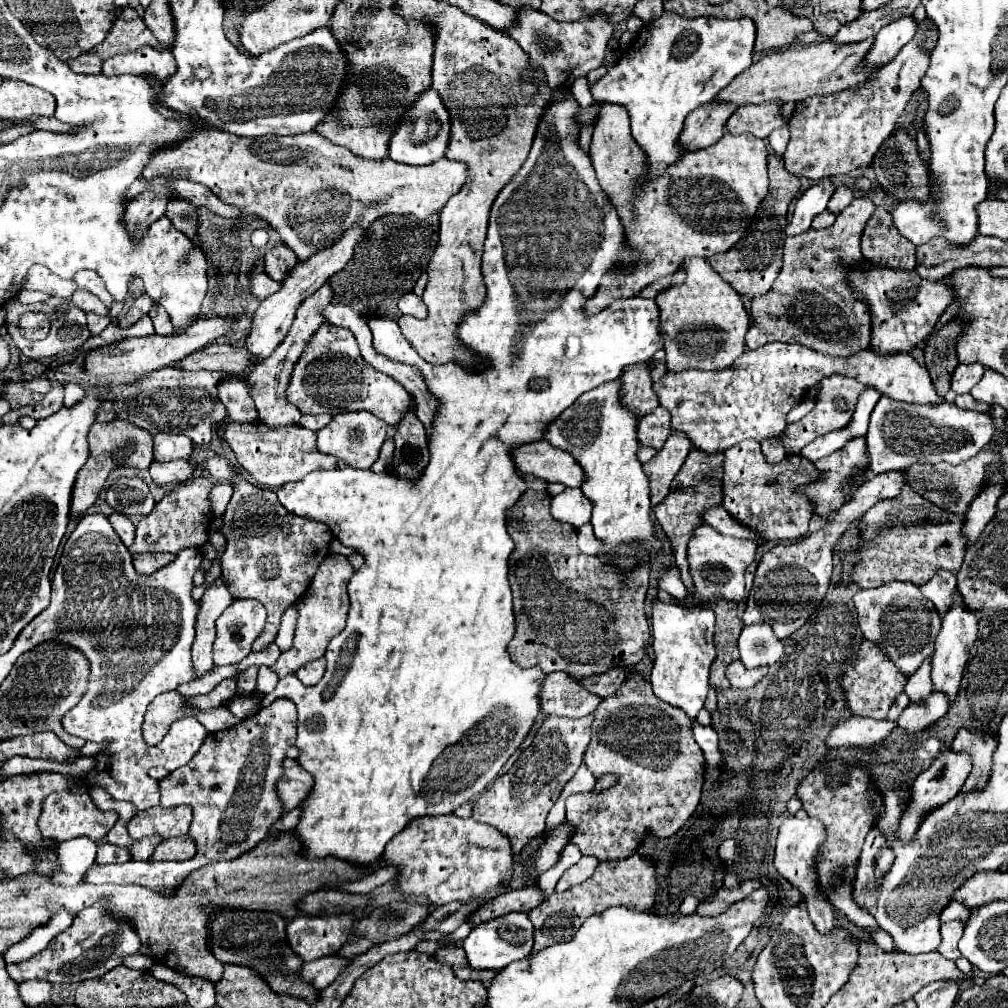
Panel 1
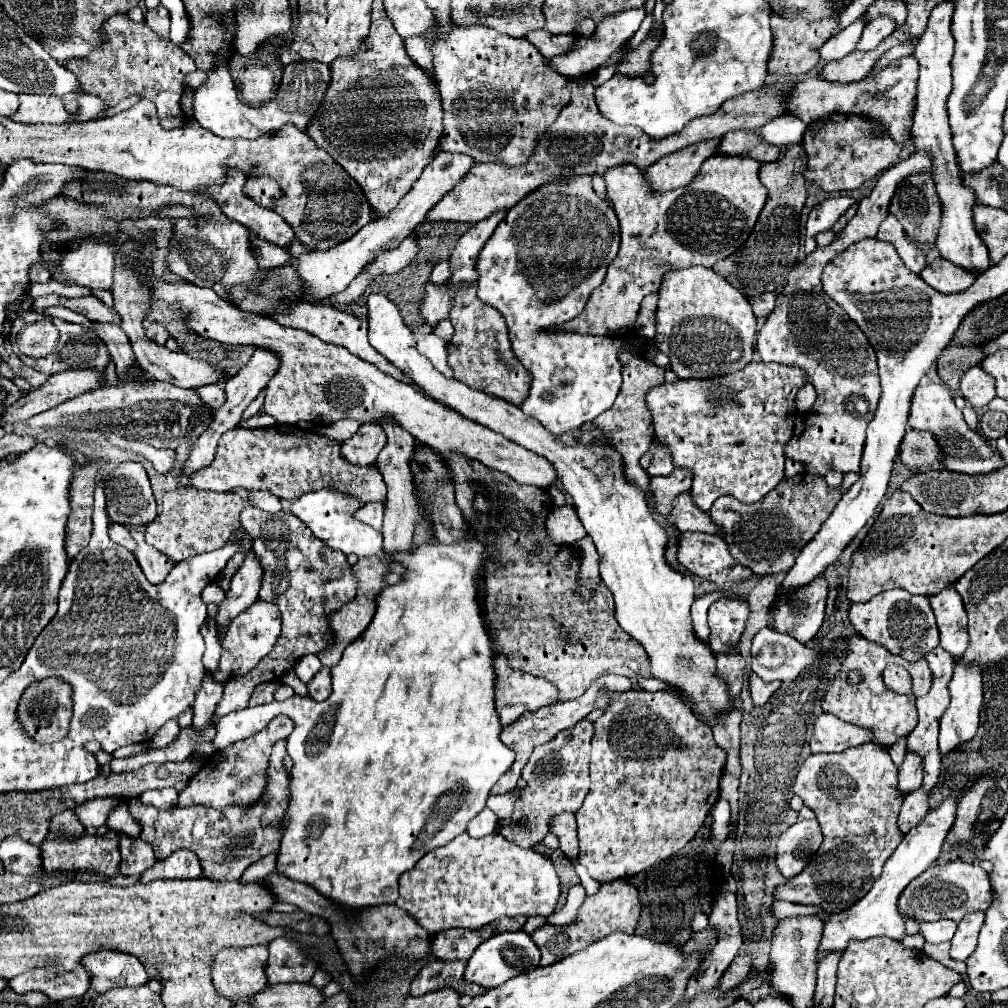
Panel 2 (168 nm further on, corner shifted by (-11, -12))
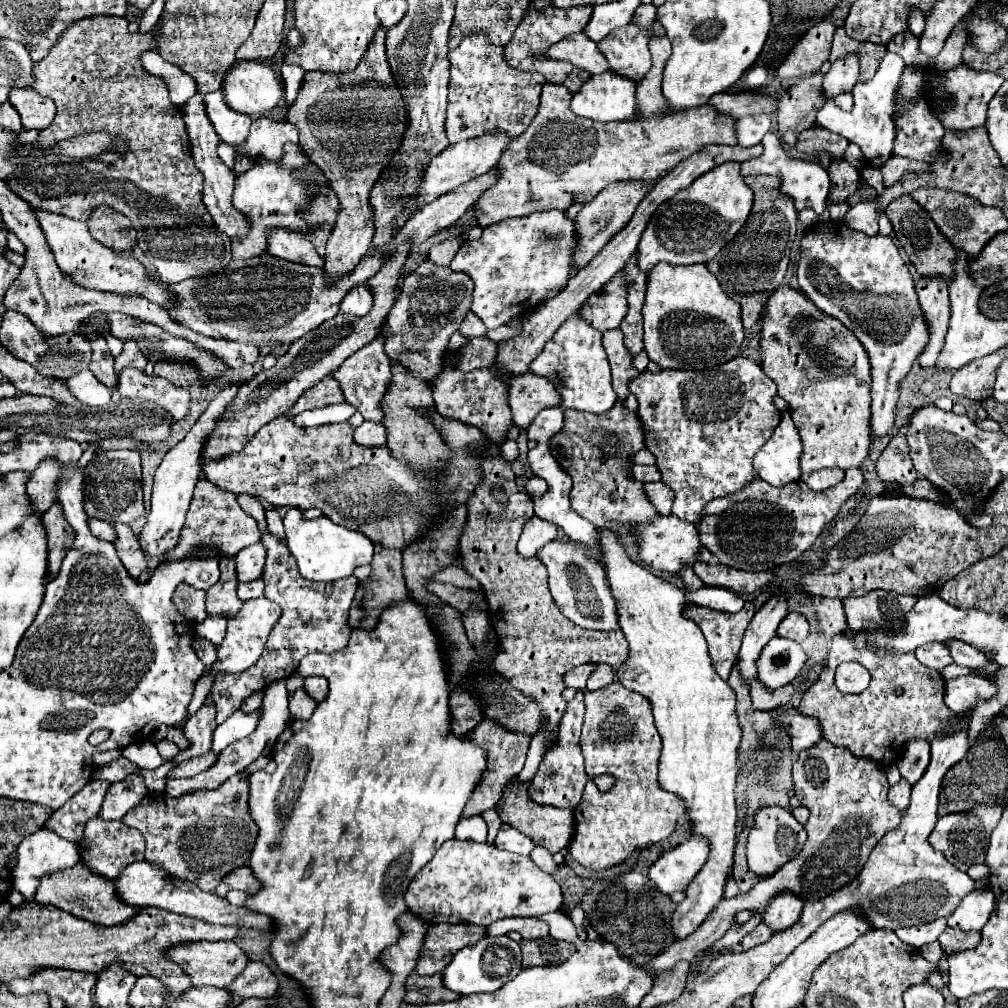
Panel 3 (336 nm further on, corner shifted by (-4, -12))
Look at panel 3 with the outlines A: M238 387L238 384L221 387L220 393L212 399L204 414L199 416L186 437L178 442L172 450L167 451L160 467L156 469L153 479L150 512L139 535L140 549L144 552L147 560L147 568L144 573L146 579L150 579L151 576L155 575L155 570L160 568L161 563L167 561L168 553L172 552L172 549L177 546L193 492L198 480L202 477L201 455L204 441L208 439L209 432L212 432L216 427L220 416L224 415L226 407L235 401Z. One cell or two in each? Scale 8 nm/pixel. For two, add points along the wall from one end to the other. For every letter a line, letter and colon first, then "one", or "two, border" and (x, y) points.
A: one

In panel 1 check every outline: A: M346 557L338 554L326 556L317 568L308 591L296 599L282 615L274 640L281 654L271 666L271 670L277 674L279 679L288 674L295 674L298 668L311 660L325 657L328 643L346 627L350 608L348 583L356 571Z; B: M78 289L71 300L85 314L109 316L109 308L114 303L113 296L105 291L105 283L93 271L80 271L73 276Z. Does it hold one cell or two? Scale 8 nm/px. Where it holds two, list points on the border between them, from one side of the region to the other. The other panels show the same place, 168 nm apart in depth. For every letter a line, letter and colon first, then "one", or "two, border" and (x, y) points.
A: two, border (294, 604), (296, 618), (291, 646), (281, 652)
B: two, border (78, 288), (81, 287), (90, 291), (108, 308)

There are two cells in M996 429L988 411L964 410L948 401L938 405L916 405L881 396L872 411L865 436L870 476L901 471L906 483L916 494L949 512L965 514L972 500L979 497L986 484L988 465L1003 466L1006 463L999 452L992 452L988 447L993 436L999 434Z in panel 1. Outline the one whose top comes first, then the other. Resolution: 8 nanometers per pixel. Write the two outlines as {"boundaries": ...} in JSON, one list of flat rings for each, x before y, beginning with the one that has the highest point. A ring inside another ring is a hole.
{"boundaries":[[[886,396,878,400,869,420,865,436,868,448,868,463,870,476,892,471,902,471,912,464,937,464,948,462,953,465,972,459,981,450,988,448,994,435,998,435,992,416,987,412,964,410,956,404,945,401,943,404,908,404,901,403]],[[985,448,978,452,972,459,953,465,948,462,937,462,937,464,912,464,902,470,901,473,906,483,916,494,929,500,935,506,947,509,955,514,965,514,972,500,979,497,980,492,986,484,988,478,989,464,1003,464,1005,459,999,452,992,452,990,448]]]}

